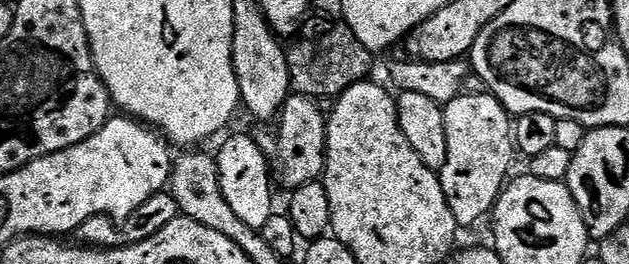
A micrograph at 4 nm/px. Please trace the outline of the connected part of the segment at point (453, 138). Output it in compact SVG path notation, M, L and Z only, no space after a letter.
M461 94L445 105L443 113L449 154L445 158L445 166L438 169L437 175L445 190L449 210L453 210L456 225L460 229L471 228L492 215L499 195L512 175L511 163L517 157L513 120L502 102L492 95Z

